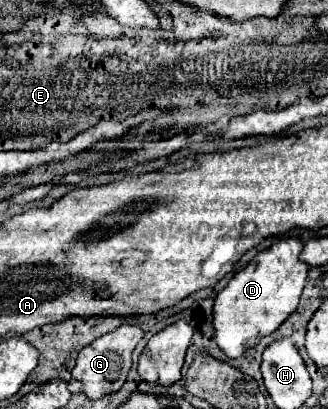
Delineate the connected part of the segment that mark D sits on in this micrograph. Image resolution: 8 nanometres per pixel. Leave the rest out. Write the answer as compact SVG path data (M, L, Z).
M298 238L278 240L272 248L258 252L256 258L234 278L214 300L216 344L228 358L240 358L264 336L272 334L296 308L306 282L308 266L298 258L304 244Z

